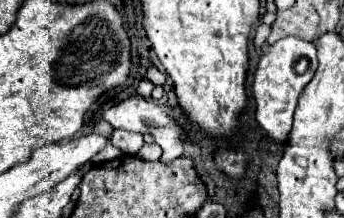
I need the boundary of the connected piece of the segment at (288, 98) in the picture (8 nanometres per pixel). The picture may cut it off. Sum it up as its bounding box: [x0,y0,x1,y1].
[253,37,319,141]

